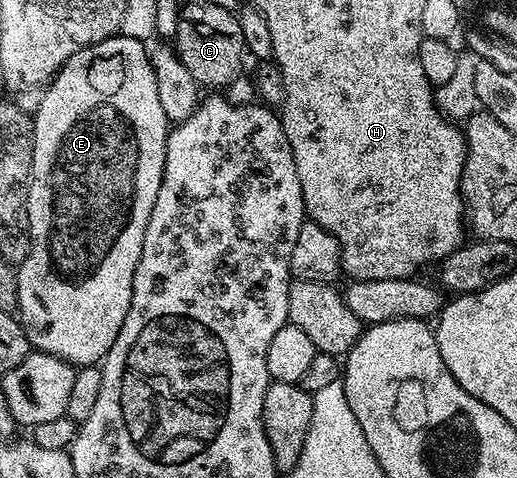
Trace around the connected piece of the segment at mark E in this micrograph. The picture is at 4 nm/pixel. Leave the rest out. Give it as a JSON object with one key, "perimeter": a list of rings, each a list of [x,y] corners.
{"perimeter":[[[118,34],[79,50],[49,81],[44,89],[45,97],[42,98],[41,105],[38,106],[33,116],[33,169],[27,194],[29,249],[27,258],[23,258],[23,262],[19,265],[17,275],[19,298],[16,315],[20,319],[21,327],[25,330],[26,338],[36,351],[46,352],[74,366],[100,365],[105,355],[111,350],[123,326],[123,318],[127,318],[127,310],[131,306],[135,266],[139,266],[147,222],[151,218],[151,210],[155,206],[155,198],[159,194],[159,186],[163,178],[165,147],[171,123],[165,117],[162,103],[159,102],[155,70],[150,64],[150,53],[145,47],[142,41]]]}

